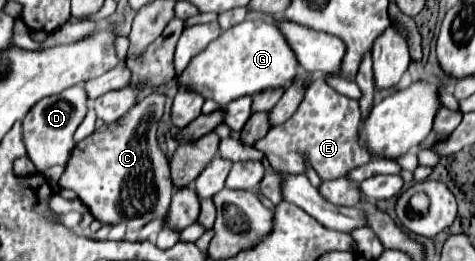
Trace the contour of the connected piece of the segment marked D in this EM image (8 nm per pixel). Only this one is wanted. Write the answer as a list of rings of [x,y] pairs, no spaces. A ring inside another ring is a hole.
[[[74,85],[70,89],[64,89],[58,95],[52,95],[52,97],[46,97],[46,99],[38,101],[28,111],[28,115],[22,121],[22,125],[24,125],[24,143],[26,143],[26,149],[28,149],[28,157],[32,159],[34,167],[38,171],[46,171],[52,165],[66,165],[66,161],[70,159],[72,147],[74,147],[72,135],[88,113],[86,101],[88,101],[88,95],[86,95],[84,87]]]

